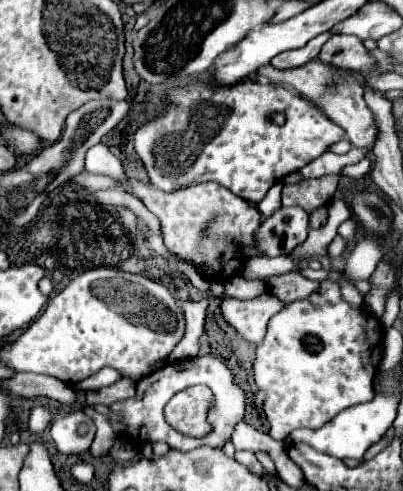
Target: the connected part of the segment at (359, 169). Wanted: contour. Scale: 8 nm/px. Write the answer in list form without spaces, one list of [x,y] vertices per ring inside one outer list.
[[[366,157],[364,161],[360,161],[360,163],[356,163],[356,165],[350,165],[350,167],[346,167],[346,177],[352,177],[352,179],[360,179],[360,177],[364,177],[368,171],[371,169],[371,160]]]

